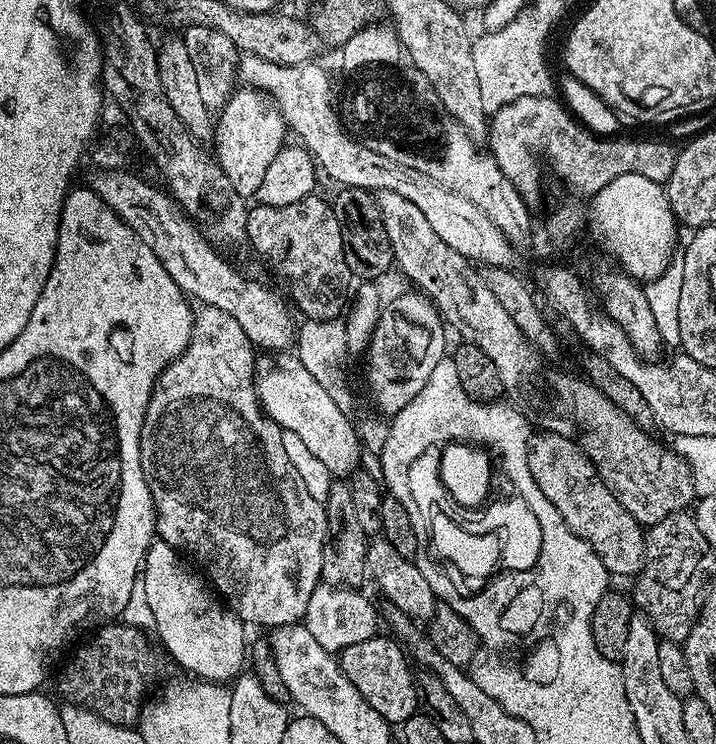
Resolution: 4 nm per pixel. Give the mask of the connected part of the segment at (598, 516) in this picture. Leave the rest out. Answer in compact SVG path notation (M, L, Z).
M541 431L539 435L533 435L528 446L530 474L534 474L538 490L542 490L554 510L562 514L566 526L570 526L570 530L574 530L574 534L602 558L609 577L635 577L644 564L645 529L632 517L630 510L618 502L606 482L602 482L598 470L575 439L550 431Z

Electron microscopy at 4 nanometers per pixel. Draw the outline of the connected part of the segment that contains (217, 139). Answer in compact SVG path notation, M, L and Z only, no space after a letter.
M244 86L233 91L223 108L219 109L214 120L214 159L226 178L230 178L230 186L234 186L240 196L255 197L270 162L274 161L280 148L285 147L284 136L286 137L286 125L282 114L266 102L263 92L255 88Z

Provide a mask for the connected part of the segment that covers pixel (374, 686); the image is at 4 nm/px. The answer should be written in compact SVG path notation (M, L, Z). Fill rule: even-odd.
M383 634L366 638L366 642L357 642L354 646L346 646L338 654L340 669L354 682L354 686L366 698L372 711L390 726L403 725L406 718L410 718L418 710L416 694L416 676L408 669L409 657L395 644L395 639L387 640Z

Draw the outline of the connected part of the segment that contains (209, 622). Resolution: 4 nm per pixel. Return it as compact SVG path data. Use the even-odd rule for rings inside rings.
M159 538L153 539L144 555L142 583L146 590L146 602L150 602L150 614L154 614L154 632L160 635L169 654L182 667L200 676L198 678L206 682L235 681L246 664L246 625L184 563L185 557Z

